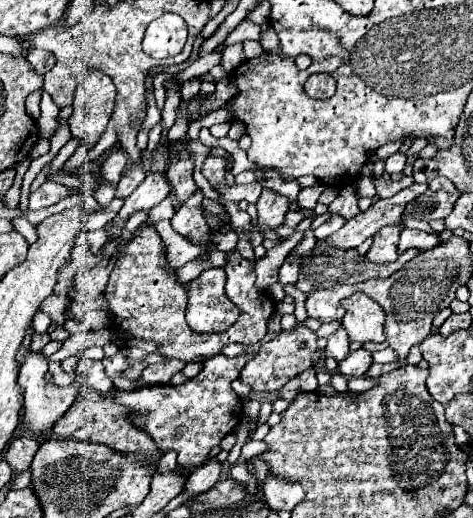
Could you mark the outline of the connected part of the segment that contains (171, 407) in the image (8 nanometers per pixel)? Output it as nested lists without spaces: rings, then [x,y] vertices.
[[[217,354],[209,360],[203,362],[203,370],[187,380],[185,384],[179,384],[179,386],[145,386],[145,388],[139,388],[139,390],[133,390],[133,392],[123,392],[123,390],[117,390],[115,392],[115,402],[119,402],[121,406],[127,406],[129,410],[129,416],[127,420],[147,432],[153,442],[157,444],[157,448],[161,452],[169,452],[169,450],[175,450],[179,454],[179,466],[185,468],[185,470],[195,470],[199,466],[203,466],[207,460],[209,460],[209,452],[219,446],[221,438],[227,436],[231,430],[235,430],[235,426],[241,422],[243,418],[243,402],[241,398],[231,390],[231,382],[239,376],[241,368],[253,358],[251,356],[237,356],[237,358],[225,358],[223,354]]]

